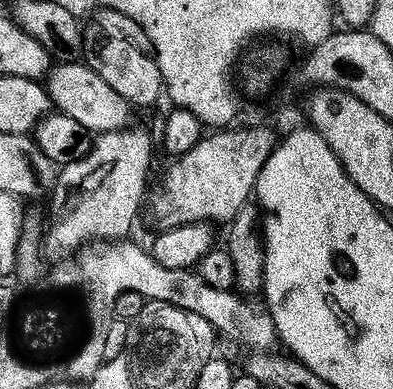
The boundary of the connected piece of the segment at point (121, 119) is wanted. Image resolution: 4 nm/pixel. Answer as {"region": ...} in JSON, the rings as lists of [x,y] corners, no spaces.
{"region":[[[62,60],[45,75],[44,87],[47,96],[53,102],[53,109],[57,113],[72,116],[72,120],[84,124],[84,128],[88,128],[94,136],[113,130],[127,129],[131,125],[130,102],[124,100],[120,92],[115,92],[104,80],[104,76],[96,73],[93,65],[86,63],[85,66],[84,63],[85,61],[82,60],[76,62]]]}

